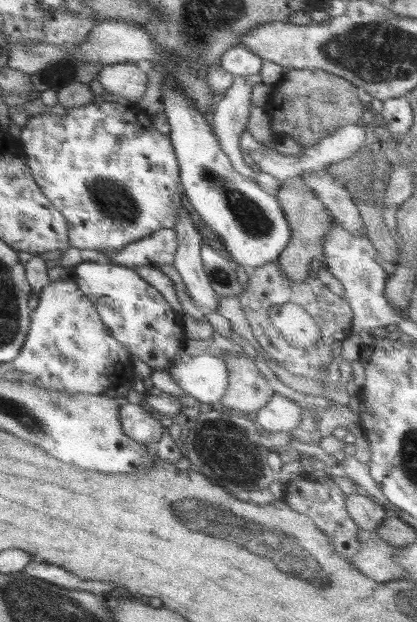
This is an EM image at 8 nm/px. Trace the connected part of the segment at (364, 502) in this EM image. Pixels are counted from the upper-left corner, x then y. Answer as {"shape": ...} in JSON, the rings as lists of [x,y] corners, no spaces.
{"shape":[[[361,490],[346,497],[346,509],[350,518],[354,520],[358,528],[374,531],[380,527],[380,523],[389,515],[380,502],[367,496]]]}

